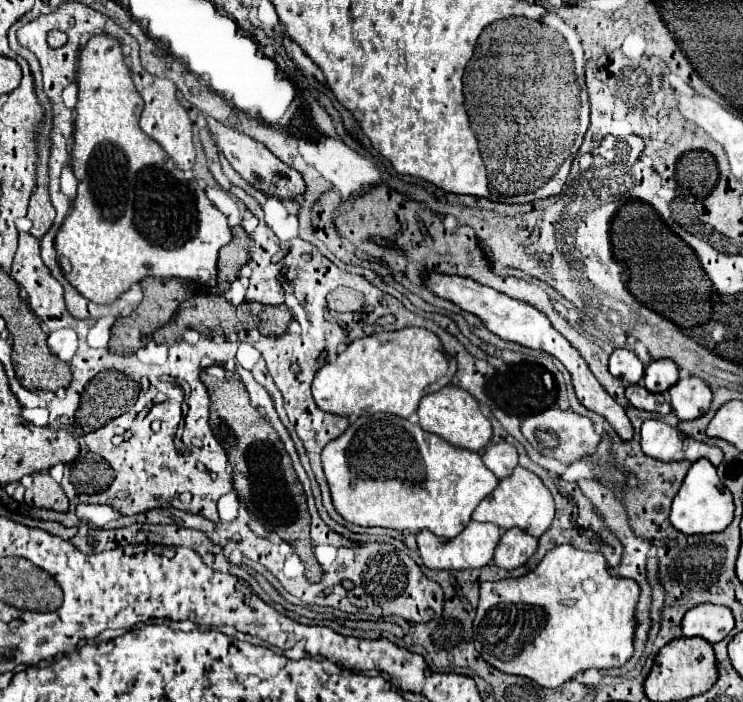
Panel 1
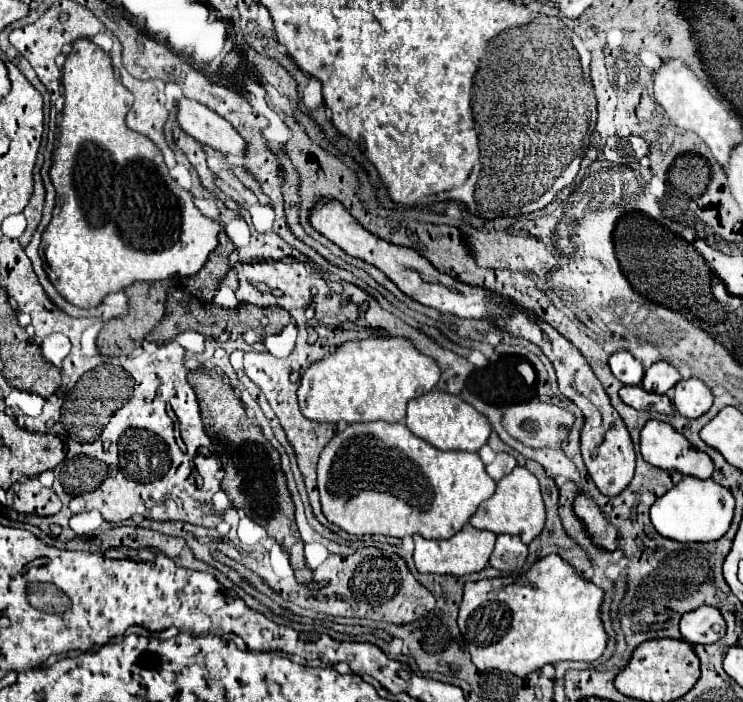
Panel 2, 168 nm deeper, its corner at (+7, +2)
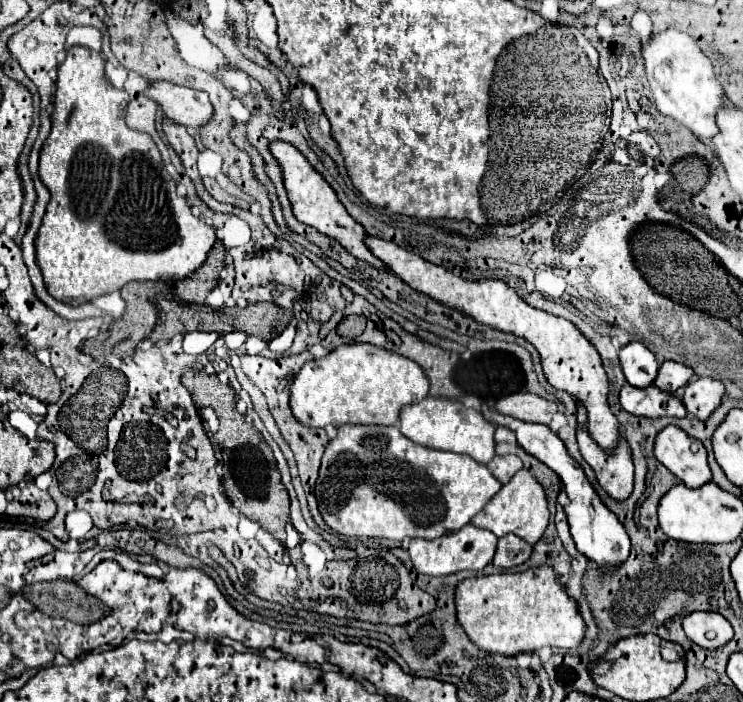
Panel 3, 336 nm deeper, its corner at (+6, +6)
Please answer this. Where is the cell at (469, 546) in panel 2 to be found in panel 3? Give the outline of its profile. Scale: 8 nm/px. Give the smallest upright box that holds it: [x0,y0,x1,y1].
[408,524,498,576]

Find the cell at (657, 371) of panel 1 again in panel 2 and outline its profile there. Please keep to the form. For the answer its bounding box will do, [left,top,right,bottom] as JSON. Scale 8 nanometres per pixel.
[643,362,681,394]

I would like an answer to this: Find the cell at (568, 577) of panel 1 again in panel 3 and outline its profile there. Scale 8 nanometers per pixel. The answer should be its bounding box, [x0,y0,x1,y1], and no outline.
[456,566,588,656]

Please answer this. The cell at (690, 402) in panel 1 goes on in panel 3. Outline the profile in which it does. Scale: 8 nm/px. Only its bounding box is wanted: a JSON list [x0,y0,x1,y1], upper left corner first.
[682,376,724,420]

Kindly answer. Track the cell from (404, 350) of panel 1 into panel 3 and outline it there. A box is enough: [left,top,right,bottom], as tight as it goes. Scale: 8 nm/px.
[290,342,430,428]

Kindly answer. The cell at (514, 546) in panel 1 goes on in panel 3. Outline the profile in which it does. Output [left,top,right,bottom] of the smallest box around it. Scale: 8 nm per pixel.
[494,534,532,568]

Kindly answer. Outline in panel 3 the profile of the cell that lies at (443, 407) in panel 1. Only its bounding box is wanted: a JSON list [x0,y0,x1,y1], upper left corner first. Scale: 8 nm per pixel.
[400,398,494,464]

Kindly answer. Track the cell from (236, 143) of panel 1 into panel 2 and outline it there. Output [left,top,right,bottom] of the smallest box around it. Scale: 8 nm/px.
[177,98,245,154]

